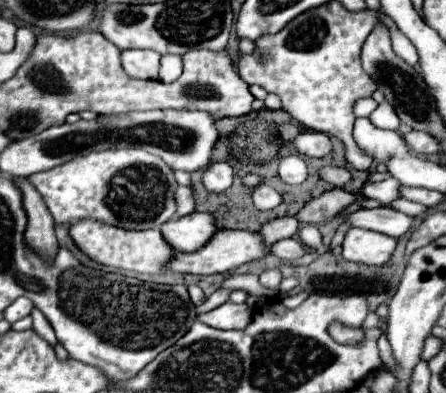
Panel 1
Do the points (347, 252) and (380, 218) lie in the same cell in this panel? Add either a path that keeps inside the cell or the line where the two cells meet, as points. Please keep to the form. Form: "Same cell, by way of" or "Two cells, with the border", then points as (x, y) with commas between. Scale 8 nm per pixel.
Two cells, with the border (353, 227), (363, 228), (364, 230), (380, 231), (382, 234), (387, 234), (397, 239)

